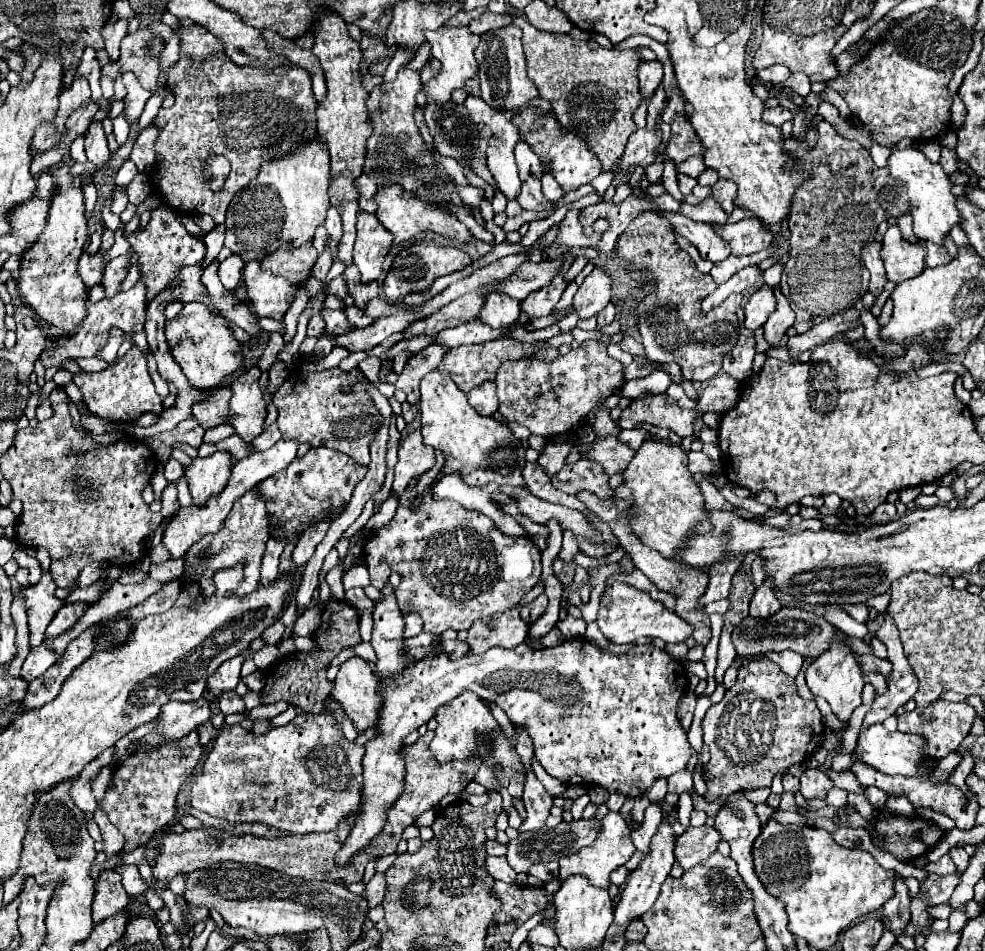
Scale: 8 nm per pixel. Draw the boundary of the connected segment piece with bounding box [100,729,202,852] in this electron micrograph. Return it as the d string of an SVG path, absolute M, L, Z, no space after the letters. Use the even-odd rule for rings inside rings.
M194 729L180 738L156 748L154 752L136 752L126 758L114 772L114 786L108 790L100 802L100 808L106 812L108 820L124 834L126 846L124 852L132 852L138 846L144 846L158 830L168 826L176 816L176 794L182 782L192 774L194 766L202 756L198 730ZM146 776L154 776L154 782Z

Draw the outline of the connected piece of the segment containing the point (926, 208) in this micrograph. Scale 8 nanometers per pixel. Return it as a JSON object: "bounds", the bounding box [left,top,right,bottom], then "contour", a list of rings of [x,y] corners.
{"bounds":[888,148,962,244],"contour":[[[894,148],[890,160],[888,160],[888,170],[894,178],[904,180],[908,188],[908,198],[912,204],[912,218],[914,218],[914,234],[920,240],[928,240],[934,244],[944,244],[944,236],[954,228],[962,224],[962,216],[958,214],[956,208],[956,196],[952,194],[952,180],[950,176],[942,170],[940,164],[930,162],[920,150],[916,148],[904,148],[898,150]]]}

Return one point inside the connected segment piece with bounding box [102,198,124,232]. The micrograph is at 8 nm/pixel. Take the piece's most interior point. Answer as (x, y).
(113, 222)

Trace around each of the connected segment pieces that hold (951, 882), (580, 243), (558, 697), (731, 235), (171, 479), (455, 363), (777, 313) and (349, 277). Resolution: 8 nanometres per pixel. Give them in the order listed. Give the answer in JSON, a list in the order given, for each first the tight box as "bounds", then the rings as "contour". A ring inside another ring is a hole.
[{"bounds":[924,874,960,904],"contour":[[[930,874],[928,880],[924,882],[926,886],[926,894],[930,900],[930,904],[944,904],[950,900],[952,892],[956,890],[956,884],[960,882],[960,874],[948,874],[948,876],[938,876],[938,874]]]},{"bounds":[552,211,601,247],"contour":[[[568,211],[568,216],[557,225],[558,234],[552,245],[568,245],[573,247],[596,247],[601,235],[594,232],[591,236],[583,235],[583,227],[579,223],[580,211]]]},{"bounds":[336,584,690,864],"contour":[[[386,584],[382,590],[384,600],[376,604],[374,610],[374,632],[370,644],[378,654],[376,670],[380,672],[380,692],[384,698],[384,706],[380,710],[380,736],[366,744],[364,756],[364,790],[362,790],[362,814],[354,822],[350,836],[340,848],[336,860],[338,864],[350,864],[350,856],[366,844],[382,830],[386,820],[386,812],[398,800],[404,788],[404,758],[402,758],[402,740],[418,726],[426,724],[440,706],[460,696],[464,690],[478,694],[482,700],[496,702],[510,720],[528,728],[528,734],[534,744],[534,754],[544,766],[544,770],[558,778],[564,784],[582,784],[582,786],[600,786],[608,792],[620,792],[626,798],[642,796],[658,778],[668,778],[686,768],[690,760],[690,744],[686,732],[682,730],[676,718],[676,706],[688,686],[688,676],[684,666],[674,660],[668,652],[662,652],[654,644],[636,646],[624,654],[606,654],[592,642],[584,640],[564,640],[554,648],[532,650],[528,644],[520,644],[518,648],[502,650],[492,648],[482,656],[466,654],[458,660],[450,660],[448,656],[438,656],[434,646],[432,656],[414,662],[410,668],[402,668],[402,626],[404,620],[400,616],[400,608],[396,604],[392,584]]]},{"bounds":[714,218,774,256],"contour":[[[744,218],[736,224],[714,226],[714,230],[718,232],[718,236],[722,236],[722,240],[732,246],[734,256],[750,256],[754,252],[766,250],[774,240],[774,234],[764,228],[758,218]]]},{"bounds":[164,458,184,484],"contour":[[[170,458],[164,466],[164,476],[166,476],[168,484],[176,484],[176,480],[182,478],[182,474],[184,474],[184,466],[180,462],[176,462],[174,458]]]},{"bounds":[438,338,560,392],"contour":[[[498,338],[498,340],[488,340],[488,342],[482,342],[482,344],[464,344],[464,346],[458,346],[458,348],[448,348],[442,364],[438,366],[438,372],[450,374],[450,378],[456,382],[456,386],[462,392],[470,392],[472,388],[480,386],[482,382],[494,380],[496,370],[506,360],[518,360],[518,358],[524,358],[524,356],[536,356],[540,360],[556,360],[560,356],[556,348],[546,348],[546,350],[540,350],[538,354],[532,354],[534,346],[536,344],[522,344],[522,342],[516,342],[516,340],[510,340],[510,338]]]},{"bounds":[764,288,794,346],"contour":[[[774,288],[778,308],[772,312],[768,322],[764,324],[764,338],[770,346],[778,346],[786,334],[786,330],[794,324],[794,312],[788,306],[788,300],[780,294],[780,288]]]},{"bounds":[343,264,380,310],"contour":[[[355,264],[348,266],[343,274],[347,282],[348,292],[352,295],[352,298],[354,298],[356,308],[366,310],[366,304],[368,304],[372,298],[376,298],[376,296],[380,294],[378,282],[368,284],[368,286],[362,286],[362,284],[360,284],[360,276],[358,276],[358,269]]]}]

